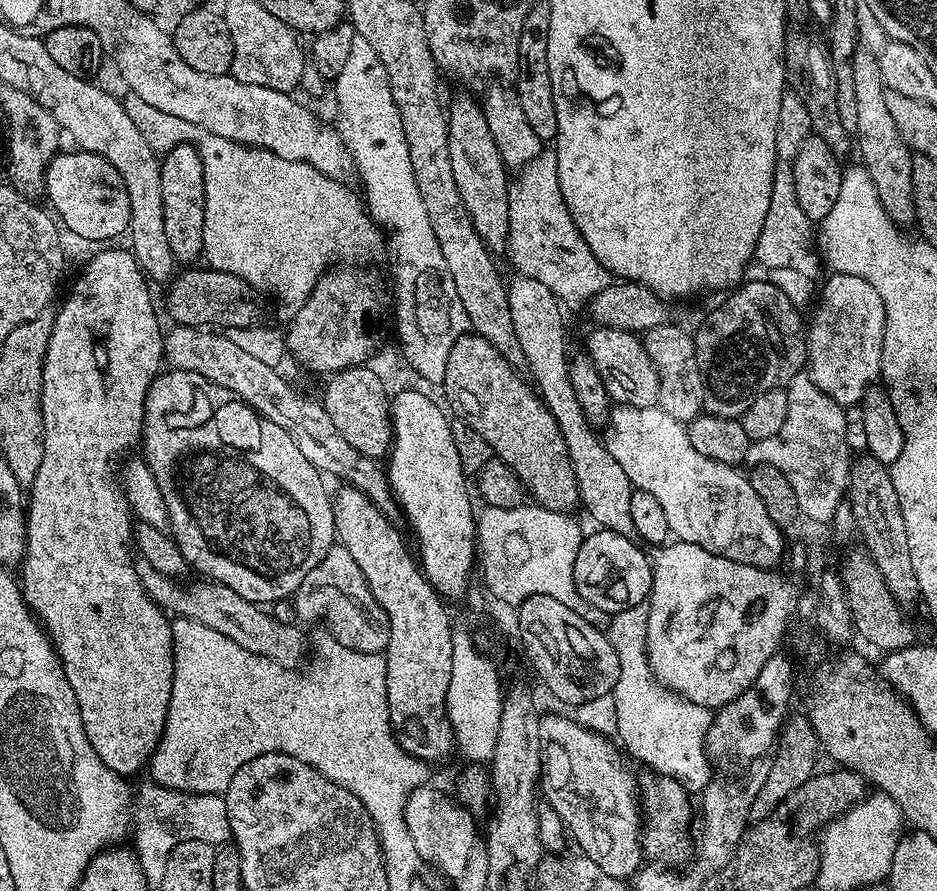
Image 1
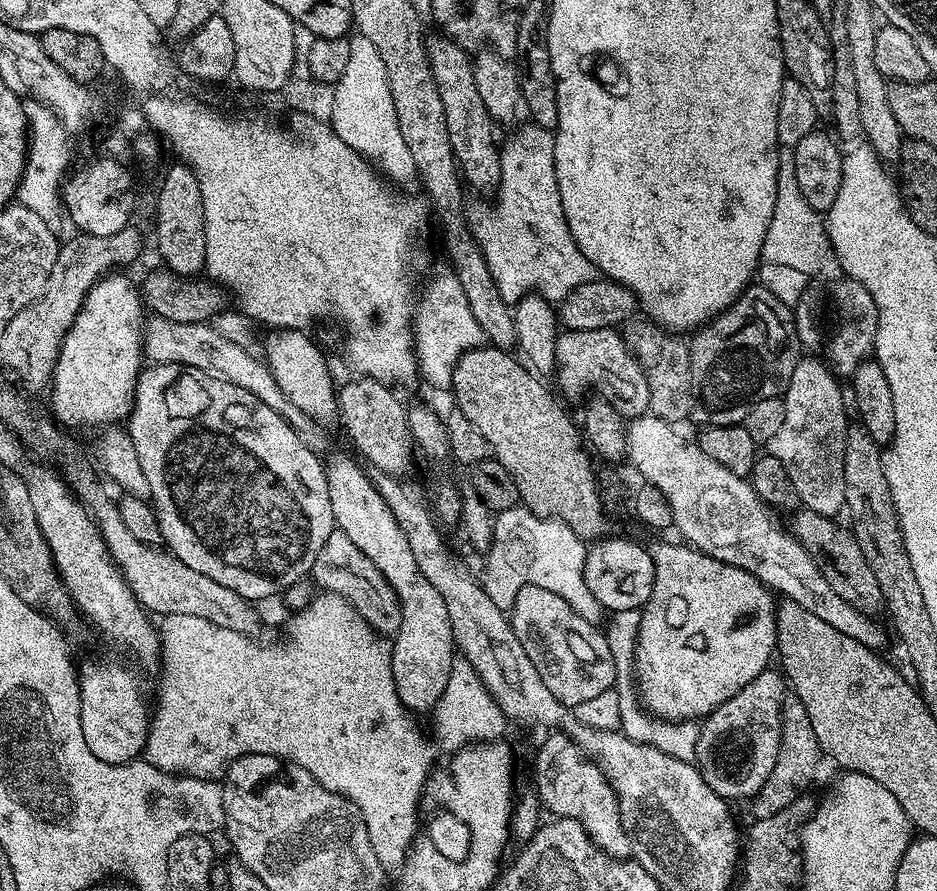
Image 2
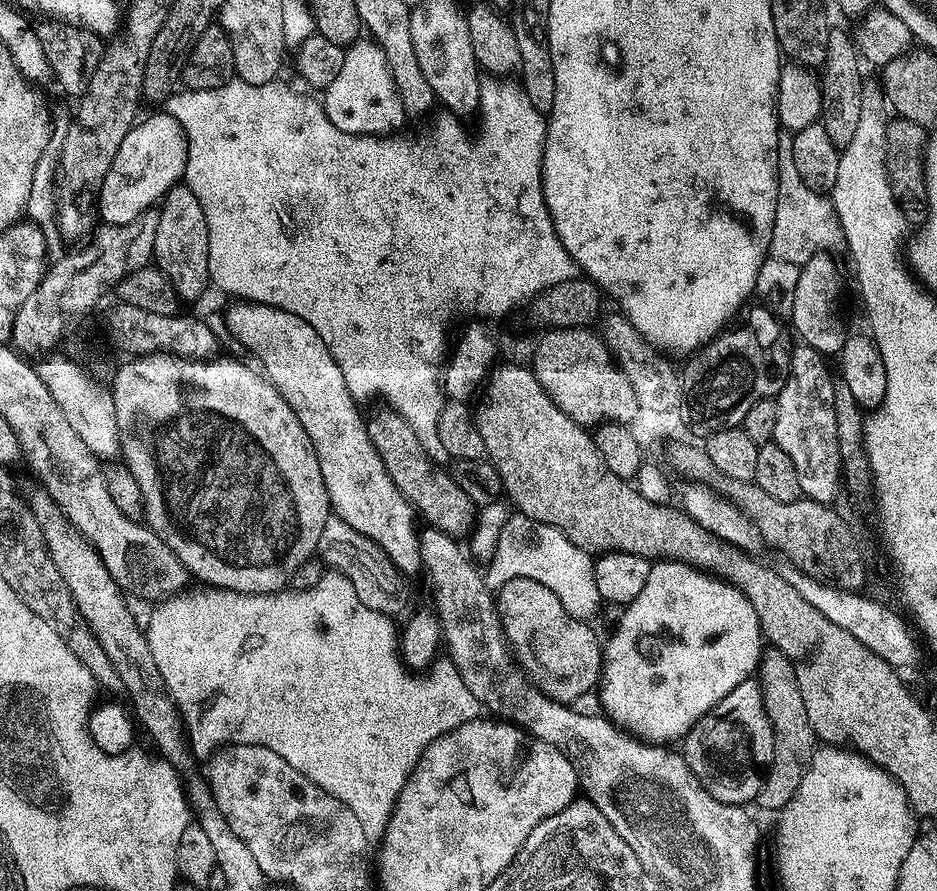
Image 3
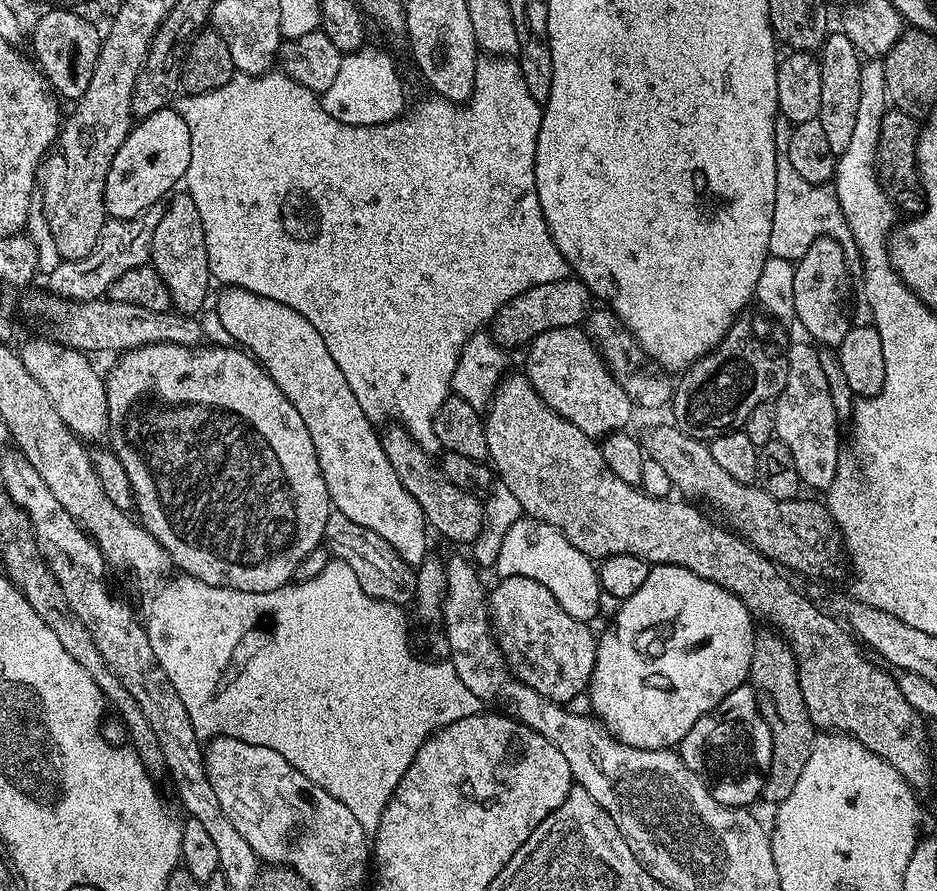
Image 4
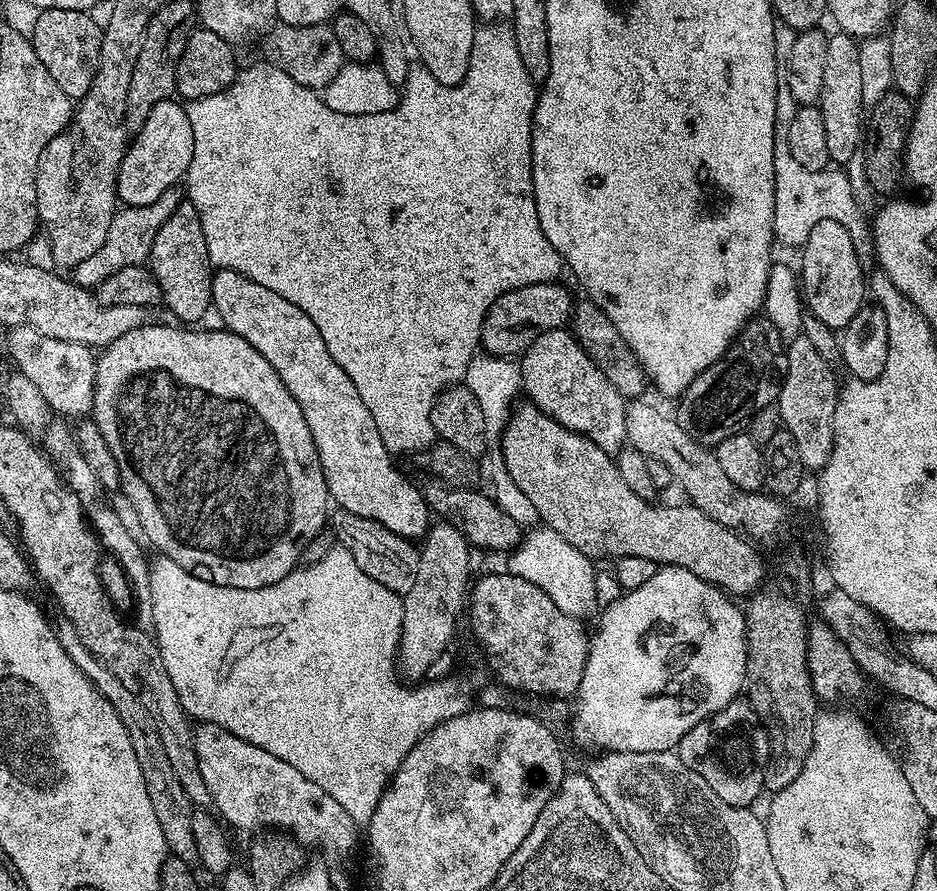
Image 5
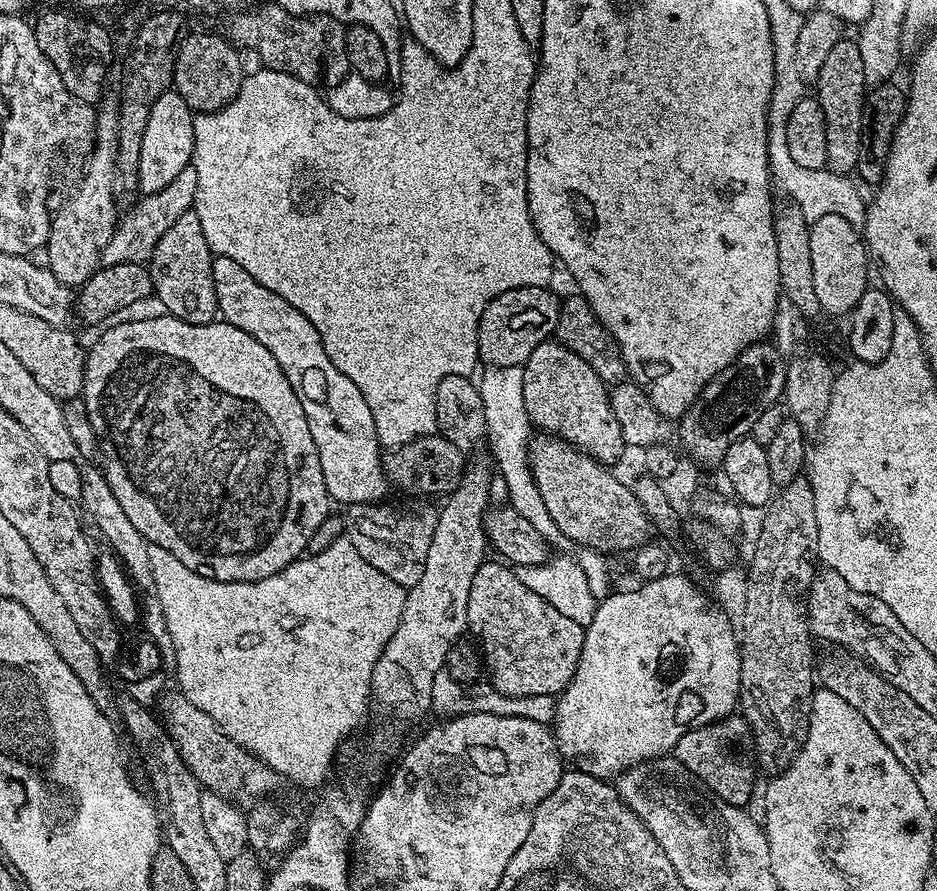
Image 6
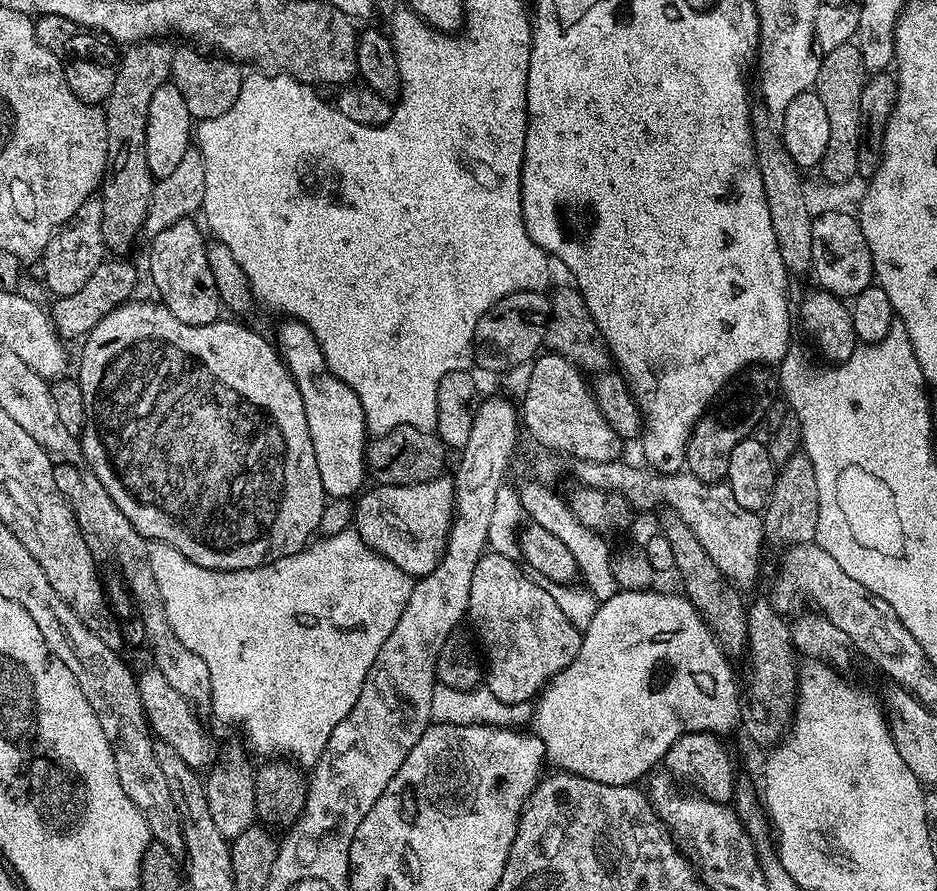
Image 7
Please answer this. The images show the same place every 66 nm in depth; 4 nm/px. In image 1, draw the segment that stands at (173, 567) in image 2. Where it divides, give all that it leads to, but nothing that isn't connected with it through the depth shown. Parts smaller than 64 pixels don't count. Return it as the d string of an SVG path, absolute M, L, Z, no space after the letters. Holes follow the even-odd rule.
M145 562L136 564L136 572L148 597L158 607L163 608L165 613L176 618L202 622L202 626L210 626L210 630L218 630L218 634L226 634L230 642L238 642L242 650L250 650L250 654L270 658L283 668L299 669L305 663L310 652L310 640L304 637L300 626L282 625L276 622L271 611L265 610L259 604L252 604L246 598L242 598L242 594L234 594L230 586L215 582L200 582L204 584L192 584L189 588L183 588L180 585L183 583L177 582L166 574L158 574L158 570L154 570Z

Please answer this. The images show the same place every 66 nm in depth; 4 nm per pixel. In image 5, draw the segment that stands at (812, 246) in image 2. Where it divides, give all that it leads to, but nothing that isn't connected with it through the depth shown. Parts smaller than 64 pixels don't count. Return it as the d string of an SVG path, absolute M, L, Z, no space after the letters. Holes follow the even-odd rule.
M783 82L778 86L776 95L776 121L774 122L774 226L772 235L777 245L785 244L788 248L803 249L810 230L818 222L833 220L842 222L857 245L872 244L869 221L864 221L860 208L856 205L856 196L852 193L853 181L848 179L844 170L825 170L811 172L801 166L794 154L790 154L790 122L794 122L797 110L796 99L790 94L790 86Z

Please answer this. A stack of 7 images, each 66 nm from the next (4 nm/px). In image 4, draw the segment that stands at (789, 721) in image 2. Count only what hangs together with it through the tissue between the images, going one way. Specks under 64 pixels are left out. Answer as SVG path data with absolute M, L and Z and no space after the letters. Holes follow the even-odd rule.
M768 630L765 636L764 633L757 635L748 680L756 695L758 710L766 726L770 726L772 735L772 765L764 780L762 800L769 806L775 806L793 792L798 778L802 778L802 769L810 759L818 732L806 710L806 702L802 702L802 686L798 686L796 659L783 636L772 630Z

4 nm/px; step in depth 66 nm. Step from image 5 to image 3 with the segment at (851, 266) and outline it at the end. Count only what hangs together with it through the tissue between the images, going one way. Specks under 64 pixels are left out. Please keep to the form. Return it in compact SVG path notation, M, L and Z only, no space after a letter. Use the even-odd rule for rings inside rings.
M829 255L815 256L810 262L801 265L798 283L794 291L794 299L788 313L788 319L793 333L801 343L810 346L825 356L839 355L844 341L845 333L838 322L835 308L840 294L840 280L835 264Z

